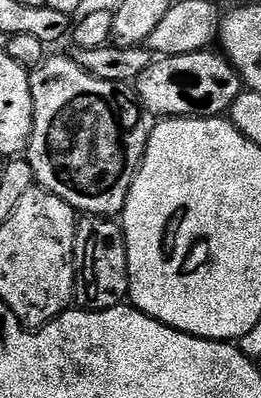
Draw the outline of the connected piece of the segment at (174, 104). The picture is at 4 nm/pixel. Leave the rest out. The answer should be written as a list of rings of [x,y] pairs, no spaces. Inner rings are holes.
[[[206,48],[179,56],[161,56],[137,77],[135,89],[140,105],[163,118],[219,118],[228,115],[241,95],[239,72],[220,52]]]

